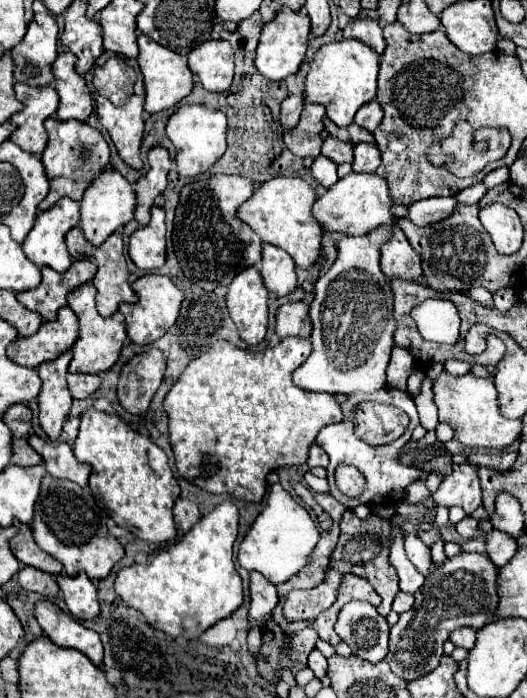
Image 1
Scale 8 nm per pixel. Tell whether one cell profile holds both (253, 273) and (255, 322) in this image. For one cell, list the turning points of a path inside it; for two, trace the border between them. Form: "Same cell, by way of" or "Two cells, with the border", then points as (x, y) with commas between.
Same cell, by way of (243, 284), (251, 320)

